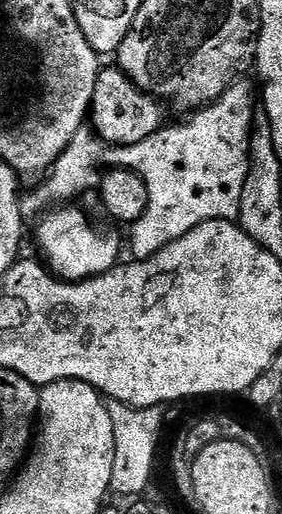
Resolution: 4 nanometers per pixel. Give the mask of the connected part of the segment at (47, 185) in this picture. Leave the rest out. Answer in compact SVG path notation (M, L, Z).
M243 77L235 81L221 95L218 101L194 112L185 123L173 127L166 126L159 129L152 137L131 146L117 146L106 144L92 128L84 127L79 130L73 141L66 147L65 153L58 158L48 172L47 178L42 180L30 194L24 192L20 196L22 217L31 221L44 214L49 208L75 201L75 198L91 191L98 190L104 168L114 169L123 167L137 173L146 183L149 193L149 205L142 216L130 226L129 247L134 260L148 260L167 244L179 240L185 233L191 232L197 225L229 220L238 220L242 190L248 180L251 168L251 133L255 121L255 110L259 106L257 87Z

